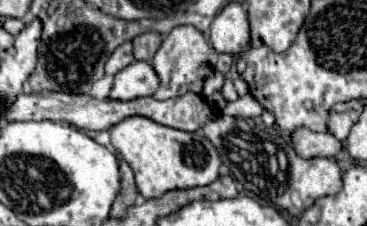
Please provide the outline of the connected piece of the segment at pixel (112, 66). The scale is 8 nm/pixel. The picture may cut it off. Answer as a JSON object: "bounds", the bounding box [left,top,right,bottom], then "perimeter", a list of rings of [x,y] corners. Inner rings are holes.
{"bounds":[105,43,135,75],"perimeter":[[[123,43],[123,45],[119,45],[115,51],[113,51],[113,55],[109,57],[109,61],[107,61],[107,65],[105,65],[105,71],[107,71],[107,75],[115,75],[115,73],[119,73],[121,69],[125,69],[127,65],[131,65],[135,61],[135,57],[133,57],[133,47],[131,47],[131,43]]]}

